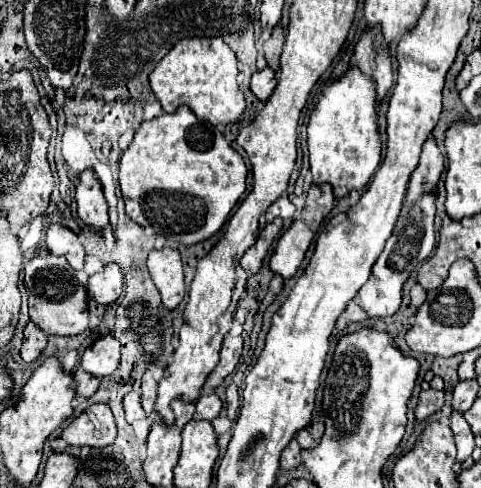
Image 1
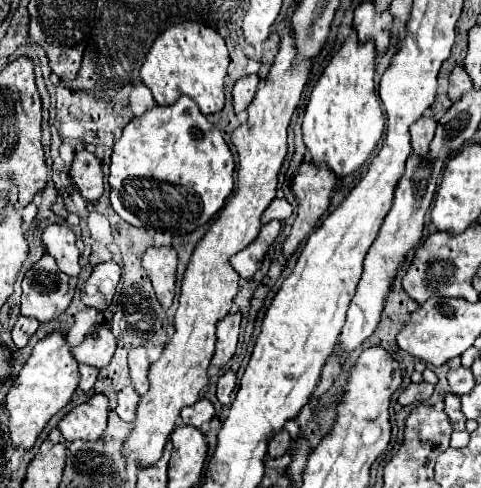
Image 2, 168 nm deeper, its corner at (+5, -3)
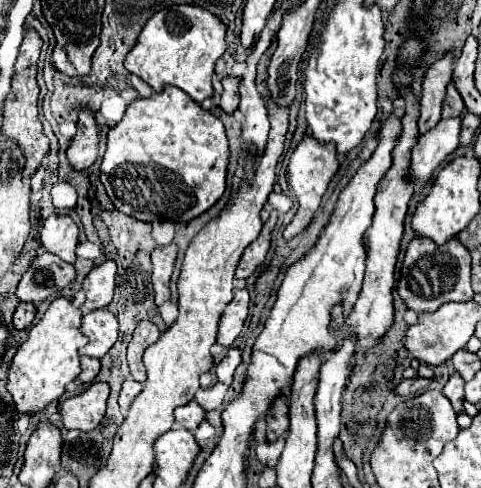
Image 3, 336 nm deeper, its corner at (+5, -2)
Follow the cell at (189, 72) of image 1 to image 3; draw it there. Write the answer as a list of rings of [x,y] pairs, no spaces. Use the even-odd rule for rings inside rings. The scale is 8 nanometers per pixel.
[[[193,4],[163,8],[149,18],[137,44],[127,52],[125,68],[145,80],[155,92],[163,90],[165,84],[173,84],[187,92],[195,102],[201,102],[213,94],[211,76],[217,58],[221,58],[227,48],[225,32],[227,26],[205,8]]]

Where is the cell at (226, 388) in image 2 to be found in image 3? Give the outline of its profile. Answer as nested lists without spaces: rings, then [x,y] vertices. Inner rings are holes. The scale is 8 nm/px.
[[[229,348],[227,356],[217,366],[217,378],[219,378],[219,382],[223,382],[223,384],[229,386],[231,380],[233,380],[233,372],[235,372],[235,368],[239,364],[241,364],[241,352],[239,352],[239,348]]]

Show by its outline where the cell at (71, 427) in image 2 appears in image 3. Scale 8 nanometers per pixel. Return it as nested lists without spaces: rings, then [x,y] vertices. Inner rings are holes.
[[[93,382],[85,392],[61,402],[61,418],[67,430],[77,428],[91,432],[105,416],[105,402],[109,396],[109,386],[105,382]]]

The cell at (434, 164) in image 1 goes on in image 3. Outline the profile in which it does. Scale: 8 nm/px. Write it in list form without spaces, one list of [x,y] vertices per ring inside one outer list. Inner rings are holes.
[[[445,52],[435,60],[421,84],[421,116],[419,116],[419,134],[429,132],[441,120],[441,104],[445,98],[445,88],[451,82],[453,72],[453,52]]]

